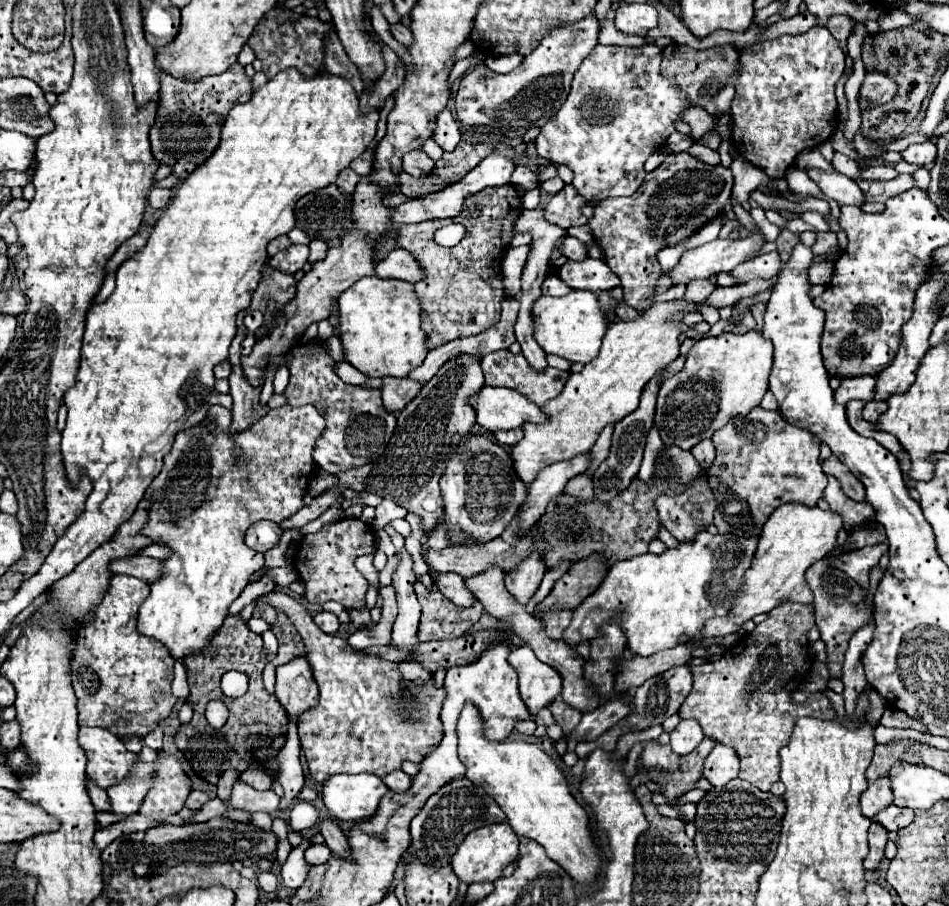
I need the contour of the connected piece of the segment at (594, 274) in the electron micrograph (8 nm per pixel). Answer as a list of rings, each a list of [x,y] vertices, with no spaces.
[[[585,257],[583,261],[567,261],[559,269],[559,277],[571,289],[581,291],[605,291],[619,285],[619,277],[607,267],[607,263],[593,257]]]

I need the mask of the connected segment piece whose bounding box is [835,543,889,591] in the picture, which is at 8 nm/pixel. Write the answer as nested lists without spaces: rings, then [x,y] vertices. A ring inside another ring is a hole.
[[[871,545],[871,547],[863,547],[857,551],[849,551],[837,557],[835,567],[843,569],[849,577],[853,577],[857,581],[857,585],[861,589],[869,589],[869,573],[873,567],[877,567],[879,559],[883,557],[883,553],[887,553],[887,545]]]

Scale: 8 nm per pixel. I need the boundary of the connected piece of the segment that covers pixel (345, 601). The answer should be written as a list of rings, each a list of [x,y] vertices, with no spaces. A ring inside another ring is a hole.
[[[343,517],[335,523],[323,525],[321,531],[313,535],[305,535],[295,551],[293,567],[297,567],[301,579],[307,583],[307,601],[315,605],[323,605],[325,601],[337,601],[345,609],[363,609],[365,589],[369,587],[369,583],[355,569],[353,561],[359,555],[367,555],[371,551],[375,551],[375,533],[359,519]]]

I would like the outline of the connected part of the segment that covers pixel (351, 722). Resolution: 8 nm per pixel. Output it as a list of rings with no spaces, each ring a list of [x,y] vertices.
[[[273,591],[265,597],[267,603],[271,603],[275,609],[281,609],[289,615],[289,619],[295,623],[297,633],[301,635],[305,647],[307,647],[307,659],[313,669],[313,677],[319,685],[319,707],[307,709],[299,717],[299,739],[301,749],[305,753],[309,773],[317,783],[325,783],[331,775],[337,773],[373,773],[373,775],[387,775],[403,765],[403,761],[419,763],[423,757],[435,749],[441,741],[441,703],[445,699],[443,689],[435,689],[433,681],[427,683],[403,683],[401,673],[395,663],[385,661],[379,655],[371,655],[365,651],[353,649],[347,639],[341,639],[337,635],[323,633],[313,619],[309,617],[307,609],[299,603],[295,603],[289,595]]]

